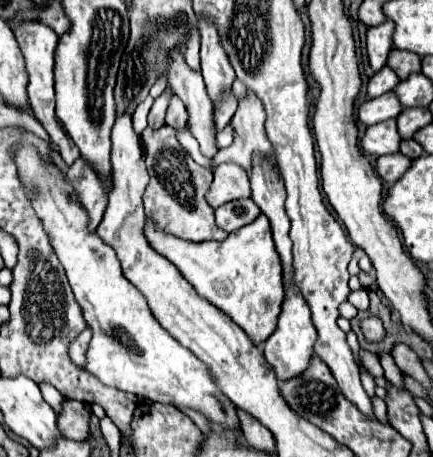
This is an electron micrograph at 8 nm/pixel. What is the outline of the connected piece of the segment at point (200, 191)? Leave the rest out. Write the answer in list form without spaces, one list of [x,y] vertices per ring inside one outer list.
[[[162,126],[160,130],[146,128],[142,132],[142,146],[150,174],[150,182],[144,192],[144,210],[146,216],[154,220],[156,228],[192,242],[224,240],[228,234],[216,226],[214,210],[206,202],[206,192],[212,184],[212,172],[188,156],[188,152],[178,144],[176,132],[170,126]]]

